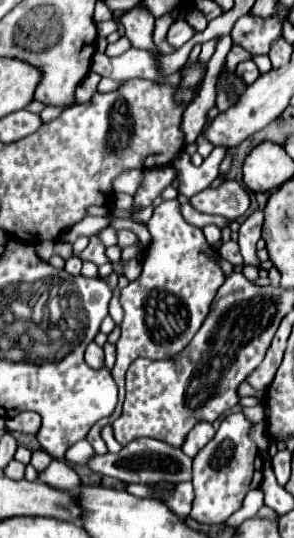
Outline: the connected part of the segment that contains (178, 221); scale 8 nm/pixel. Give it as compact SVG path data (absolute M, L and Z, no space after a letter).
M162 201L154 207L154 215L148 221L148 231L152 233L152 245L148 247L142 259L142 275L120 289L120 305L124 309L122 335L116 343L118 355L116 365L112 369L112 377L118 387L118 404L114 413L100 421L88 433L88 443L94 447L98 455L108 453L100 431L104 425L110 425L122 414L125 399L125 374L128 365L136 357L148 359L172 359L176 357L196 335L200 325L204 323L212 297L216 289L224 283L222 269L212 261L214 249L206 243L202 231L190 225L180 211L180 201Z

